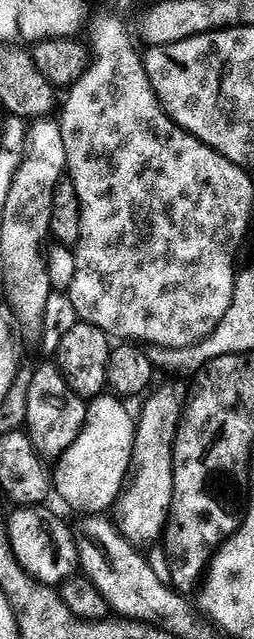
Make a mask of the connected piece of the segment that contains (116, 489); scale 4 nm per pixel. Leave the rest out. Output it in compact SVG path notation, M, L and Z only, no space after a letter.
M103 393L91 400L87 406L83 432L57 460L57 469L53 470L52 480L56 495L80 515L102 515L106 509L111 510L123 491L131 472L132 451L136 439L136 421L126 409L121 398L110 393Z

